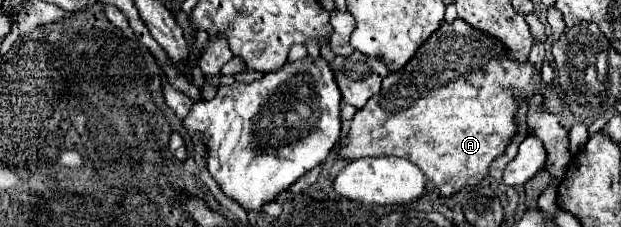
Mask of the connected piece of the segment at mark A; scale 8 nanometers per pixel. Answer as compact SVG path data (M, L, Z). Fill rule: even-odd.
M453 20L453 22L441 22L441 28L435 30L431 34L431 38L427 38L421 48L415 52L415 56L409 60L409 64L405 64L401 70L389 74L383 84L381 84L381 92L375 94L361 110L357 110L357 114L353 116L351 120L351 130L345 138L345 142L341 140L341 150L339 154L345 158L345 160L355 160L355 158L365 158L365 156L399 156L399 158L405 158L409 162L413 162L415 166L421 168L421 172L425 174L427 180L431 180L439 190L441 194L445 196L451 196L455 192L459 192L463 186L473 186L473 184L479 184L487 174L489 174L489 166L495 158L499 158L507 144L513 140L515 132L517 132L517 120L515 120L515 112L519 110L519 104L521 102L527 102L535 96L535 94L541 94L543 96L543 104L541 104L541 110L549 112L549 114L559 114L563 110L563 98L559 94L559 90L555 88L555 84L547 84L543 82L539 70L531 64L531 62L517 62L515 58L509 56L509 52L503 48L503 42L495 40L493 36L487 36L485 32L479 32L477 28L471 28L471 24L467 24L465 20Z

